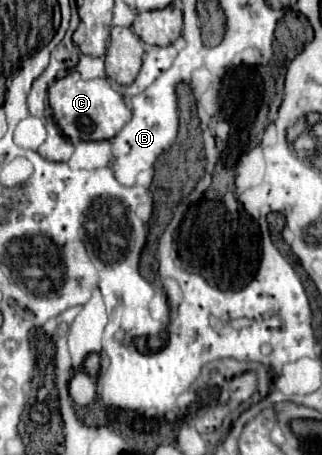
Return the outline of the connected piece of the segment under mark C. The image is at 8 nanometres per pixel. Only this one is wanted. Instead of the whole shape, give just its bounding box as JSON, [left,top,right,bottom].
[49,71,131,143]

